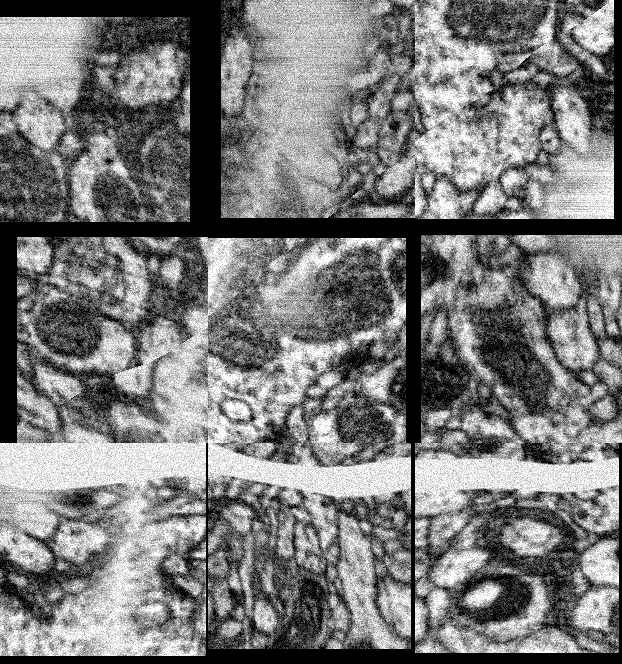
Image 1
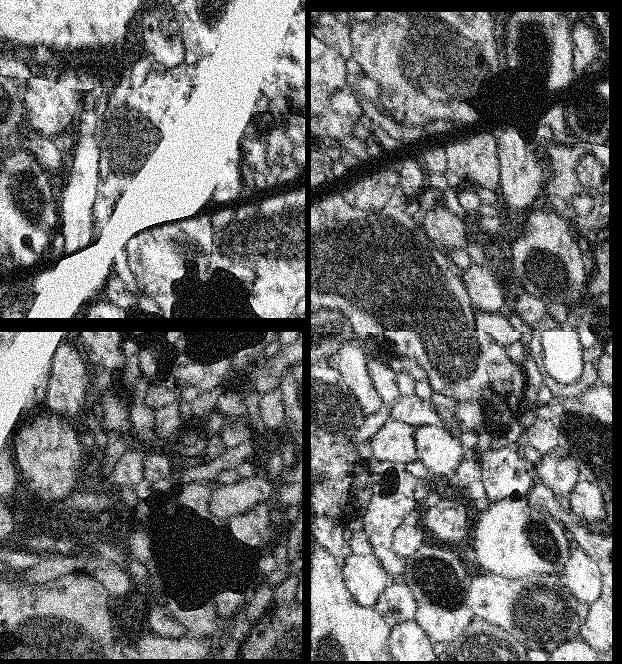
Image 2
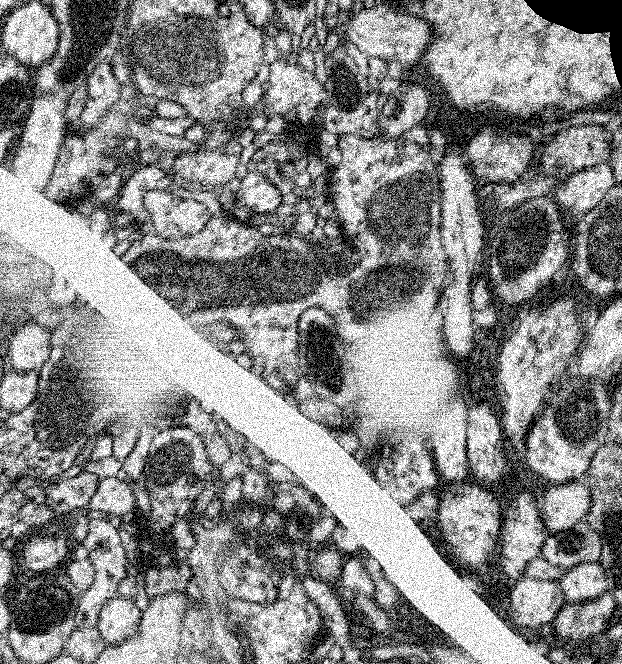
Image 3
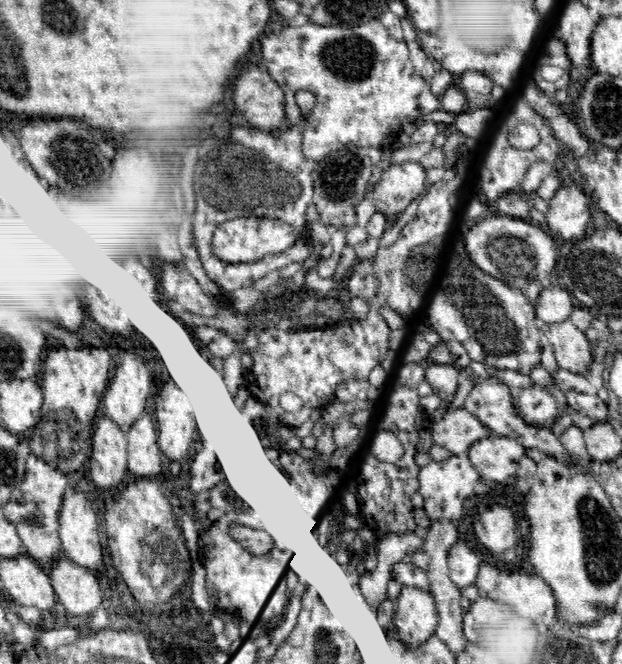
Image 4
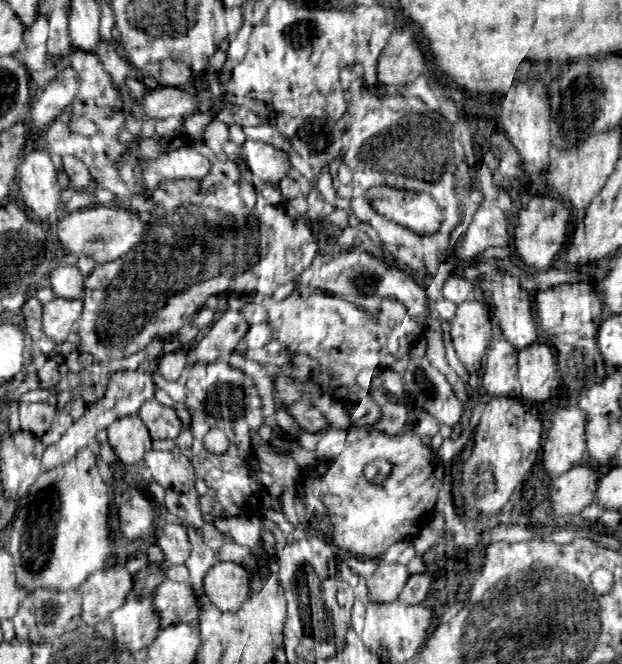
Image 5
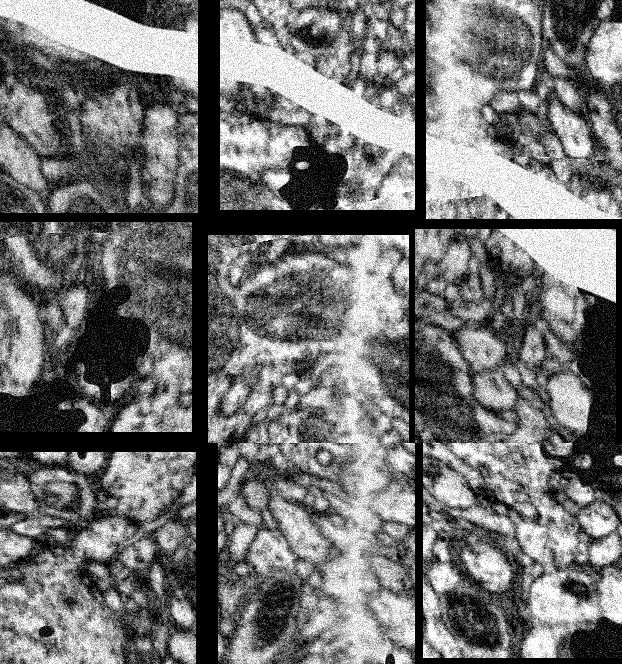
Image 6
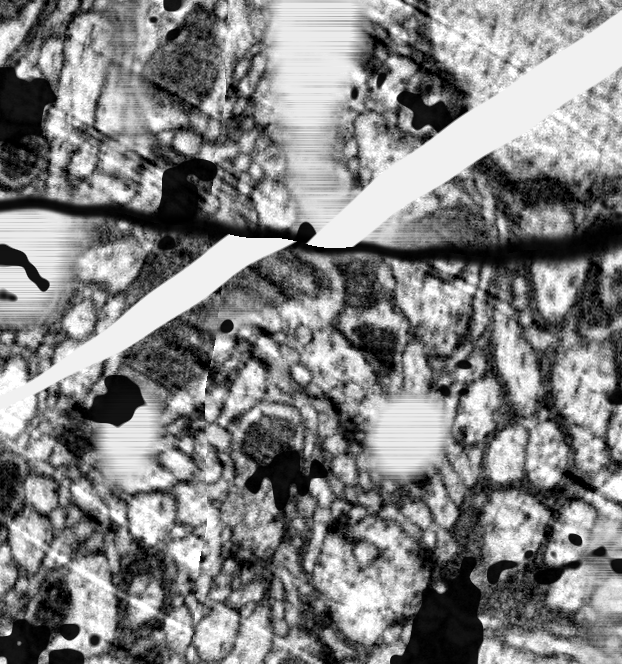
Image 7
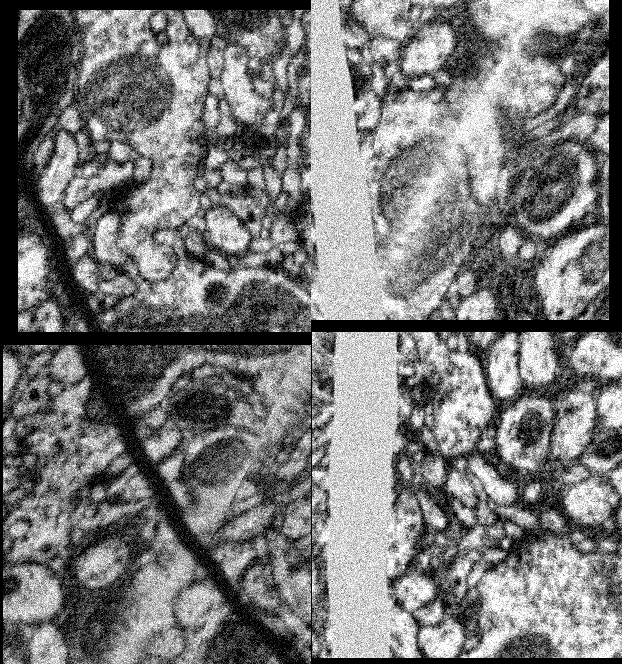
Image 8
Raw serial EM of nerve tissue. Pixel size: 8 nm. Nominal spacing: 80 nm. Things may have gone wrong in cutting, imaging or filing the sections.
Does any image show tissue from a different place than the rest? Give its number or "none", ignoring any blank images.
none

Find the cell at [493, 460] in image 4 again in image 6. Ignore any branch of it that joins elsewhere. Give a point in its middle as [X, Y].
[442, 483]

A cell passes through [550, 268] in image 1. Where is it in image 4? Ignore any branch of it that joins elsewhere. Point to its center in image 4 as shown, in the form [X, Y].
[554, 305]

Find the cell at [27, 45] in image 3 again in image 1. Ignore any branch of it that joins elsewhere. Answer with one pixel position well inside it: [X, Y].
[595, 27]

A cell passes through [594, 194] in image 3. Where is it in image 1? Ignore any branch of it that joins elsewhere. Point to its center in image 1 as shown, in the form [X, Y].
[37, 122]

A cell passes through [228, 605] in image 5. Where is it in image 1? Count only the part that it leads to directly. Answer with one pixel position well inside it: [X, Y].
[403, 610]

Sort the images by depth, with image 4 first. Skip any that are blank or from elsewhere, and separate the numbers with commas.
4, 5, 7, 2, 3, 8, 6, 1

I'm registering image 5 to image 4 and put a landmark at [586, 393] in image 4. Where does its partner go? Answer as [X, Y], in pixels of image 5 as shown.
[48, 370]

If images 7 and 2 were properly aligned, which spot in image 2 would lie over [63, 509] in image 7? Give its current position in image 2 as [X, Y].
[523, 451]

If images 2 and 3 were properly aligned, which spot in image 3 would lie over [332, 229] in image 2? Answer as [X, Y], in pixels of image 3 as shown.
[214, 255]

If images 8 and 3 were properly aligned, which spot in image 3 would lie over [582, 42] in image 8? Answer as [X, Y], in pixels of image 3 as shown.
[548, 107]

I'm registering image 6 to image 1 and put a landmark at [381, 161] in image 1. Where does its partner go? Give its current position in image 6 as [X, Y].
[355, 197]

